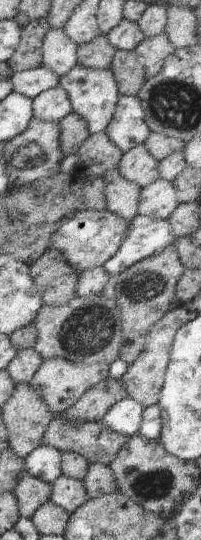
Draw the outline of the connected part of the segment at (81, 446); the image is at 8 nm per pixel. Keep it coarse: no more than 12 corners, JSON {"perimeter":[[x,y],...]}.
{"perimeter":[[54,416],[43,445],[108,465],[131,440],[102,420]]}

